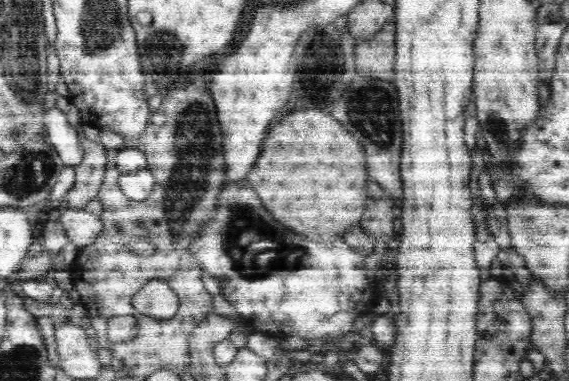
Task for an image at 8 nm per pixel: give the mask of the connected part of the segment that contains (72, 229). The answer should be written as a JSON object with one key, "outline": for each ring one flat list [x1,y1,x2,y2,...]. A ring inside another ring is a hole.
{"outline":[[68,208,62,214,62,226,68,239,79,248,91,243,104,228,101,217,84,208]]}

